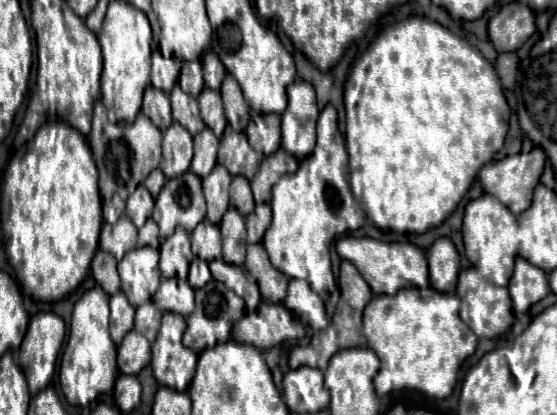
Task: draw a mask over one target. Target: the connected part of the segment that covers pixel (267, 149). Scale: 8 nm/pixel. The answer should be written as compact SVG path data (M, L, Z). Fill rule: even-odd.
M251 112L251 120L247 126L249 144L263 156L273 154L281 146L281 116L279 114L257 114Z

